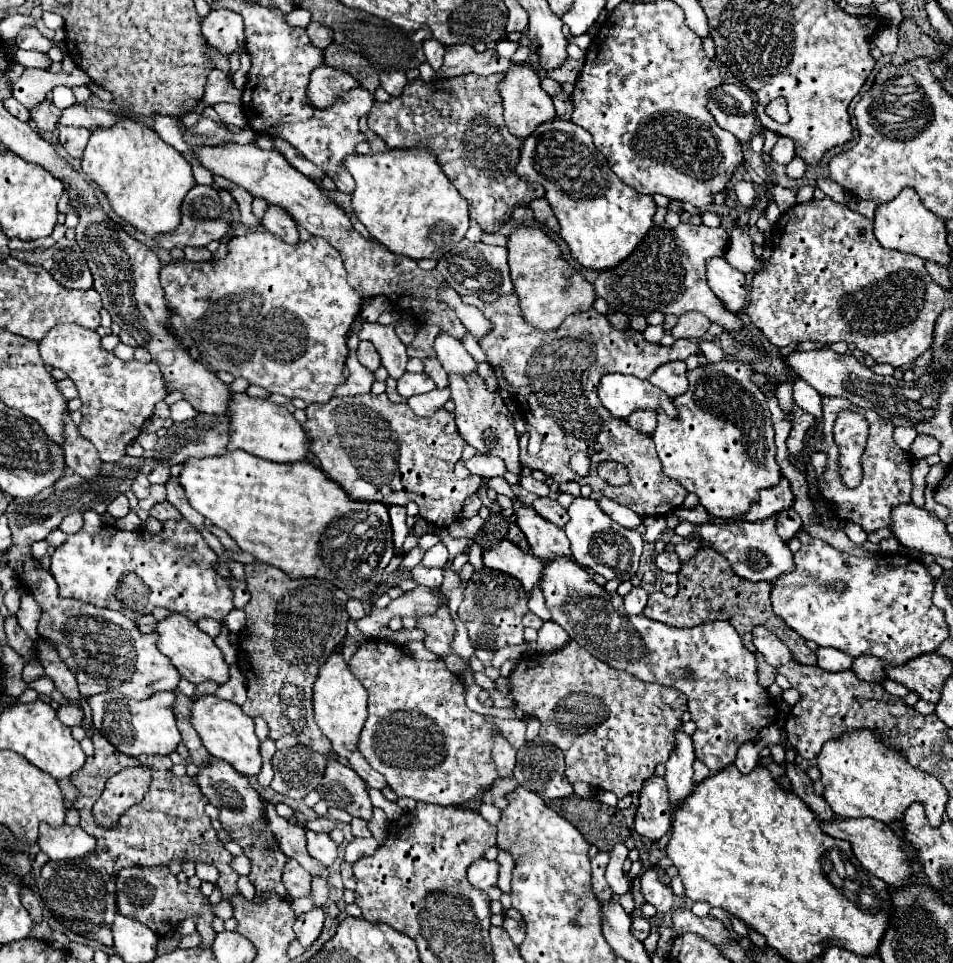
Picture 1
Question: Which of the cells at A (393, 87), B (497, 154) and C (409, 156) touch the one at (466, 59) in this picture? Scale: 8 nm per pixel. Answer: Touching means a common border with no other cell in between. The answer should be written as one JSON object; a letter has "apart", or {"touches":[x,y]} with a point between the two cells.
{"A":"apart","B":{"touches":[469,73]},"C":"apart"}

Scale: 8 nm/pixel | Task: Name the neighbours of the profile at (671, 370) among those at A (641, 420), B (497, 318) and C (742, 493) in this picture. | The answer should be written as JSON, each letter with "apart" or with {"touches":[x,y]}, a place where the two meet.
{"A":"apart","B":{"touches":[662,365]},"C":{"touches":[687,386]}}

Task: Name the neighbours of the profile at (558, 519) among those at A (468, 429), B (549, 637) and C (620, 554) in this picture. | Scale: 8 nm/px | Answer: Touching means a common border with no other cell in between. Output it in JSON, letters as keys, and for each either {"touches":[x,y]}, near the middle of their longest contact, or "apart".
{"A":"apart","B":"apart","C":{"touches":[568,520]}}

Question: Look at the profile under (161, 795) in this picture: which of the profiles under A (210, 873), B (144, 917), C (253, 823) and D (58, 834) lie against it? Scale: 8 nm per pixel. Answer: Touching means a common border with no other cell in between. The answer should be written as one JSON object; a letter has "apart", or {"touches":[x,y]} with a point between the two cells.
{"A":{"touches":[214,867]},"B":{"touches":[125,867]},"C":{"touches":[200,790]},"D":{"touches":[81,855]}}

